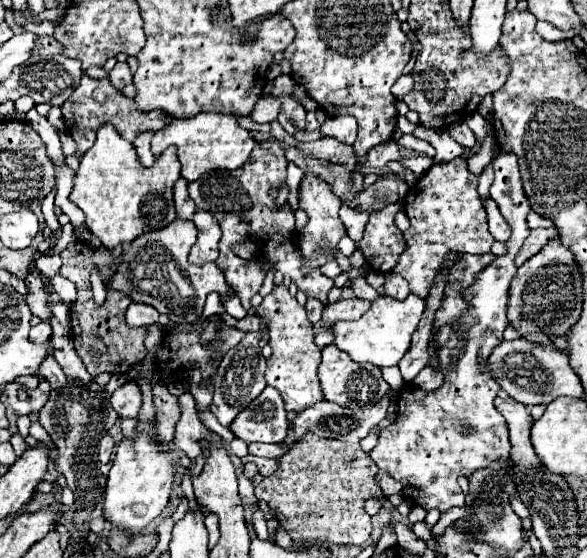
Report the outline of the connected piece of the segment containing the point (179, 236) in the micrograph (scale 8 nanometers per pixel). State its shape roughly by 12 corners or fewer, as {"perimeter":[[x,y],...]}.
{"perimeter":[[174,220],[124,248],[110,288],[194,322],[220,268],[188,264],[196,226]]}

